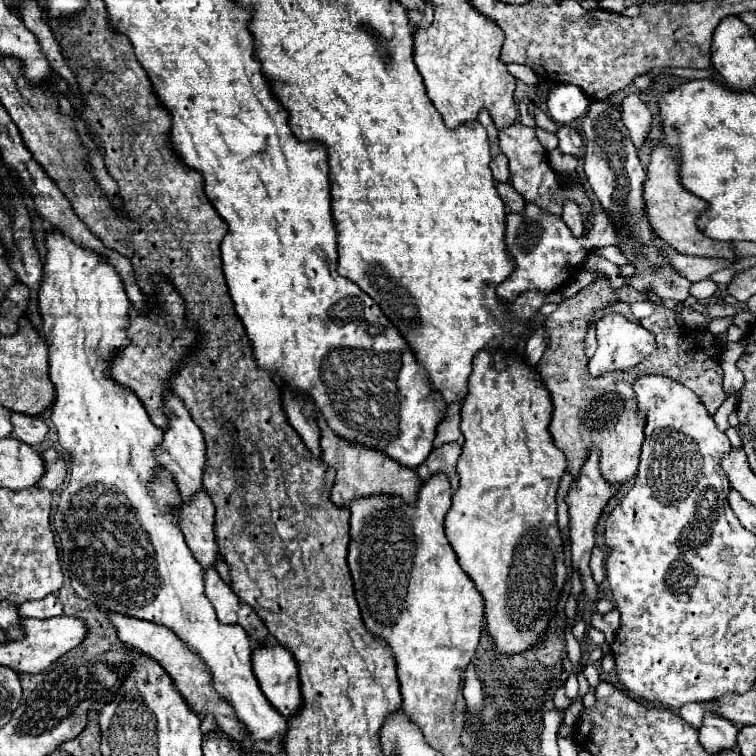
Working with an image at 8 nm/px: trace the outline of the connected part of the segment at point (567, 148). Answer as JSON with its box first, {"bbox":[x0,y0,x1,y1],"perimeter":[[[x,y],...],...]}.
{"bbox":[557,126,583,158],"perimeter":[[[561,126],[561,128],[557,130],[557,138],[559,138],[559,148],[561,148],[561,152],[571,154],[571,156],[575,156],[575,158],[581,156],[581,152],[583,152],[583,140],[581,140],[581,136],[579,136],[579,132],[577,132],[575,128],[571,128],[571,126]]]}

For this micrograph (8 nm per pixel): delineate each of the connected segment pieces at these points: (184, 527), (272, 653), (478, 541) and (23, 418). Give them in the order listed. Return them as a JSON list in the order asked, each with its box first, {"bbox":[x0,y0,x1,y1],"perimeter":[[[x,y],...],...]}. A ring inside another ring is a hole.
[{"bbox":[173,488,219,568],"perimeter":[[[201,488],[197,494],[191,496],[191,500],[179,502],[173,514],[177,516],[177,526],[185,534],[187,546],[197,558],[197,562],[203,568],[213,566],[215,558],[219,556],[219,548],[213,532],[215,506],[209,494]]]},{"bbox":[253,640,301,716],"perimeter":[[[273,640],[253,646],[253,674],[263,694],[285,716],[293,716],[301,706],[297,662],[287,648]]]},{"bbox":[445,352,567,654],"perimeter":[[[477,352],[477,356],[473,358],[473,372],[469,378],[469,396],[465,398],[465,404],[461,406],[461,432],[463,432],[463,452],[459,456],[457,462],[457,474],[459,474],[459,490],[453,496],[453,506],[449,510],[449,514],[445,516],[445,534],[449,538],[449,544],[453,546],[457,560],[461,564],[461,568],[467,572],[467,576],[475,582],[477,590],[481,592],[483,600],[485,600],[485,622],[487,622],[487,632],[495,644],[495,650],[499,654],[521,654],[529,648],[533,648],[535,644],[541,642],[541,638],[545,636],[545,630],[553,618],[553,610],[557,608],[557,602],[561,598],[565,580],[567,580],[567,570],[563,564],[563,540],[559,534],[559,526],[557,526],[557,504],[555,504],[555,494],[557,494],[557,486],[561,482],[561,476],[567,468],[565,456],[559,448],[555,448],[553,438],[549,434],[549,422],[551,422],[551,396],[545,390],[545,386],[541,384],[537,372],[533,368],[529,368],[523,358],[517,356],[505,356],[505,352]]]},{"bbox":[11,412,47,446],"perimeter":[[[11,412],[11,424],[13,424],[13,432],[11,436],[29,444],[29,446],[37,446],[41,444],[41,440],[47,434],[47,424],[37,418],[37,416],[27,416],[27,414],[17,414]]]}]

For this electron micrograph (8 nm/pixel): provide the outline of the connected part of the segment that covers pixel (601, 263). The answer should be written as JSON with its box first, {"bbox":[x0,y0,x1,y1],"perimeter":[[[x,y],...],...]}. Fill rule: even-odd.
{"bbox":[581,252,623,288],"perimeter":[[[589,252],[581,264],[581,272],[603,272],[609,276],[611,286],[613,288],[621,288],[623,286],[623,276],[619,276],[619,266],[615,266],[613,262],[609,262],[607,258]]]}

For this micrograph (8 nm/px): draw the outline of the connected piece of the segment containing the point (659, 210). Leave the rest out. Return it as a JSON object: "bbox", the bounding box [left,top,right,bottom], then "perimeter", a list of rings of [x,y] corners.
{"bbox":[643,130,735,258],"perimeter":[[[661,130],[661,138],[657,140],[657,146],[651,152],[651,162],[647,166],[647,178],[643,182],[643,200],[645,200],[645,212],[651,222],[651,228],[665,244],[675,248],[679,254],[687,256],[703,256],[703,258],[735,258],[729,242],[717,242],[707,238],[697,226],[695,220],[701,210],[705,210],[705,200],[697,198],[695,194],[689,194],[689,190],[683,188],[681,176],[679,176],[679,160],[675,152],[665,144],[665,134]]]}

